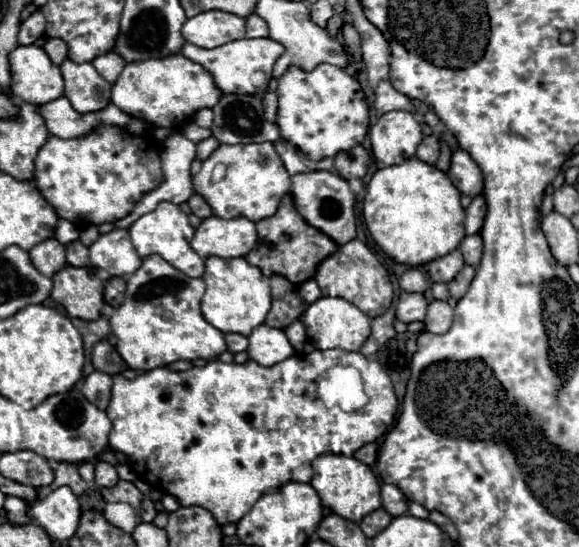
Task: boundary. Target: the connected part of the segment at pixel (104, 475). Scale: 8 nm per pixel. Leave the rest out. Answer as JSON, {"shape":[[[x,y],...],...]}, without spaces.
{"shape":[[[98,462],[96,464],[96,478],[94,482],[98,486],[116,486],[118,482],[118,474],[116,474],[116,468],[108,462]]]}

